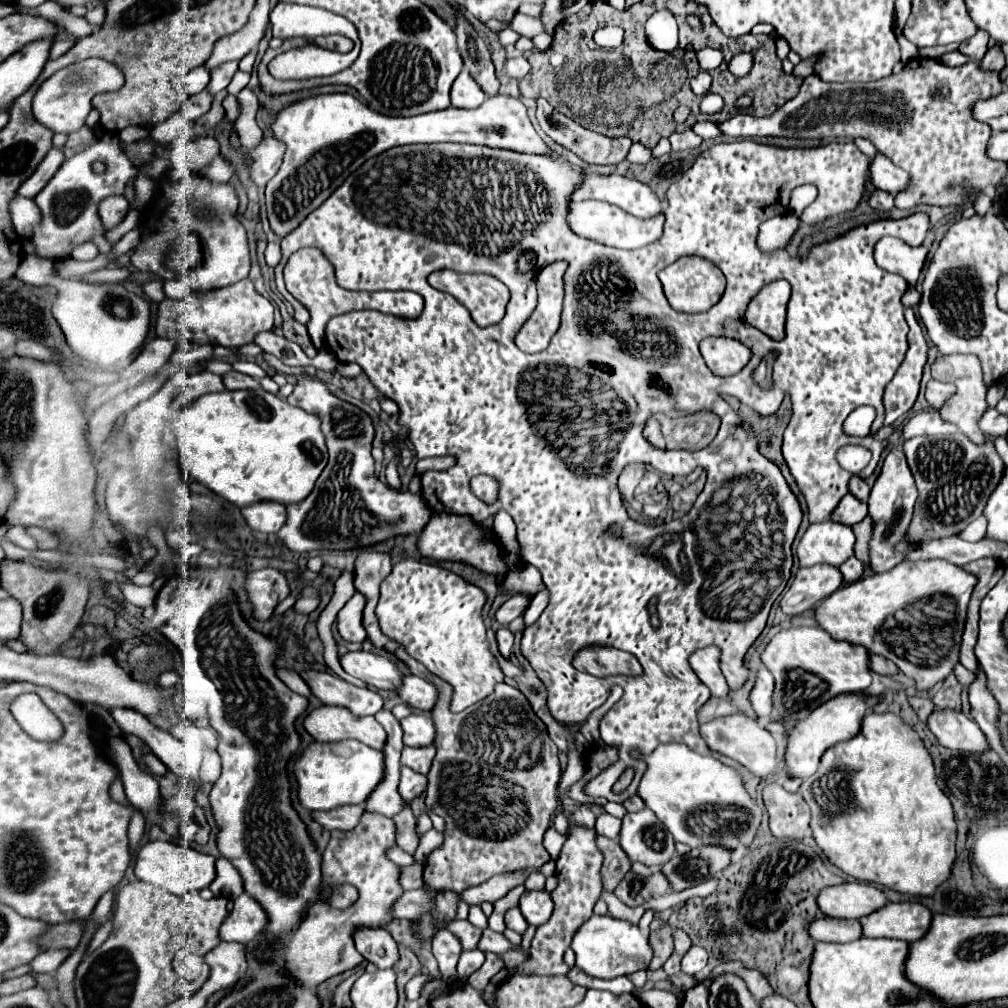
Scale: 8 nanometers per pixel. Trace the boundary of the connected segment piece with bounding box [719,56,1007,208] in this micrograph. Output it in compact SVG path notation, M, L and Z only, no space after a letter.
M913 58L905 64L899 74L891 74L875 82L845 82L831 84L823 82L817 74L811 74L803 80L801 92L785 102L771 116L751 116L737 114L719 124L721 134L729 138L755 138L755 136L789 136L789 138L867 138L873 146L885 154L895 166L903 168L909 174L909 186L895 196L897 208L913 208L919 204L935 206L965 206L971 200L971 192L985 192L991 186L997 186L1005 176L1007 164L987 158L985 146L991 136L991 128L971 118L971 106L979 98L989 98L1001 92L999 74L993 70L983 70L977 60L971 60L963 66L945 66L933 58Z

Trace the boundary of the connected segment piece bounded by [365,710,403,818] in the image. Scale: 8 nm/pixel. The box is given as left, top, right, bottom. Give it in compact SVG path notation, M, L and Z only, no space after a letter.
M379 710L375 714L375 718L387 732L387 742L385 742L385 748L383 748L385 776L383 776L383 784L379 784L379 788L375 788L375 792L371 792L371 796L367 798L365 810L367 812L381 812L383 816L393 818L403 808L403 798L397 792L399 756L401 756L401 750L403 750L403 742L401 742L403 732L401 732L401 724L395 720L395 716L391 712Z

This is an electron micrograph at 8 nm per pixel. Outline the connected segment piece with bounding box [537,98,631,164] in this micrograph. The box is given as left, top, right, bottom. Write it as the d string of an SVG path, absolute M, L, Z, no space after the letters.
M545 98L537 100L537 120L539 120L539 126L543 128L543 132L547 136L551 136L557 144L565 146L567 150L575 152L581 160L585 160L589 164L619 164L621 160L625 160L629 146L631 146L629 138L607 138L603 134L591 132L591 130L579 126L577 122L569 120L565 114L557 112Z

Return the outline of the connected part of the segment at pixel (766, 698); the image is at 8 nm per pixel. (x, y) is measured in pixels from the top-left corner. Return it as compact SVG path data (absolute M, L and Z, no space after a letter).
M761 666L759 676L755 680L755 686L753 686L751 694L749 694L751 708L755 710L755 714L759 718L767 716L771 712L771 692L773 692L773 676L765 666Z

